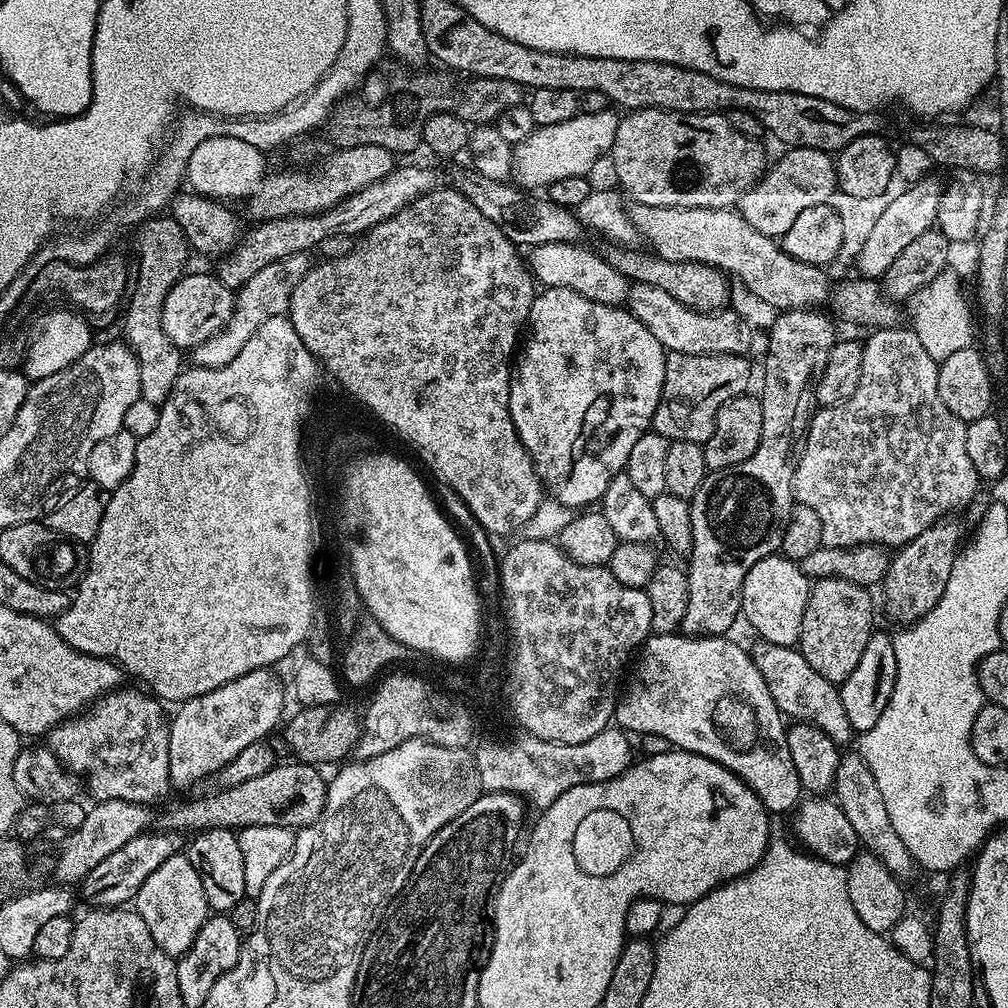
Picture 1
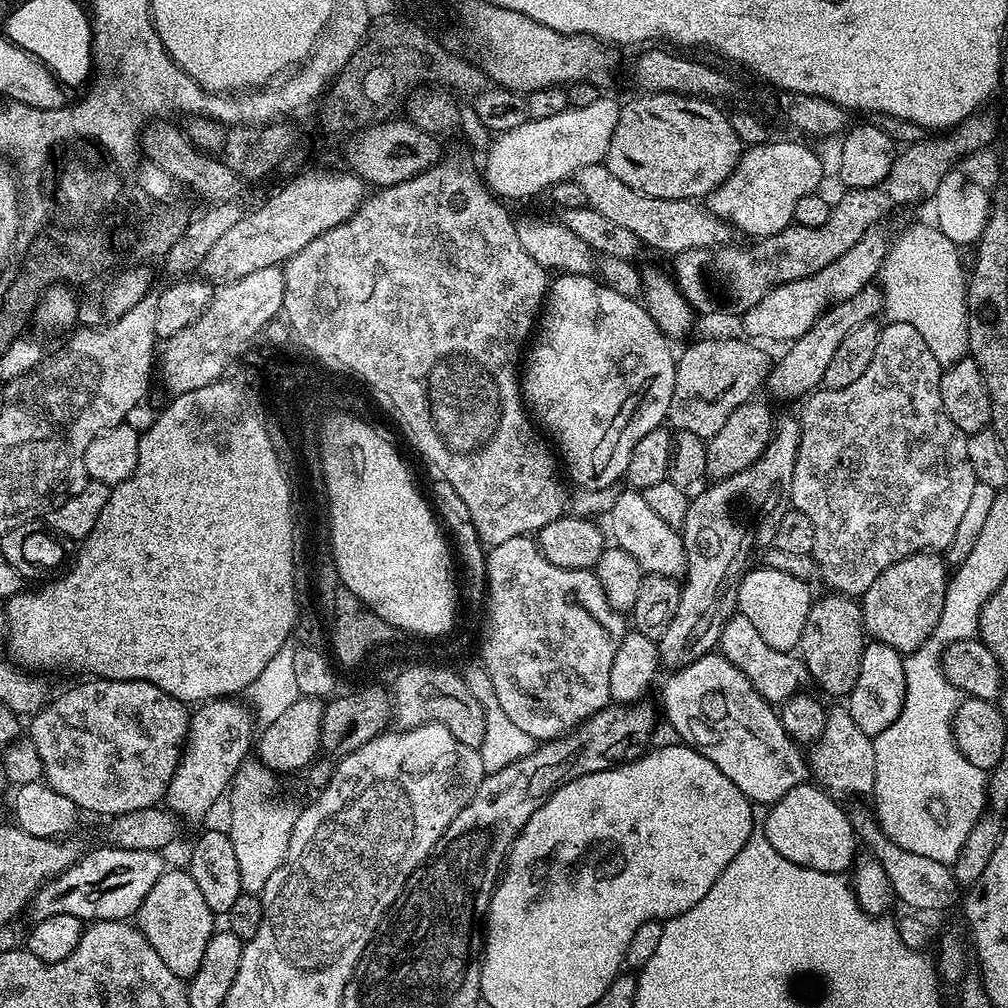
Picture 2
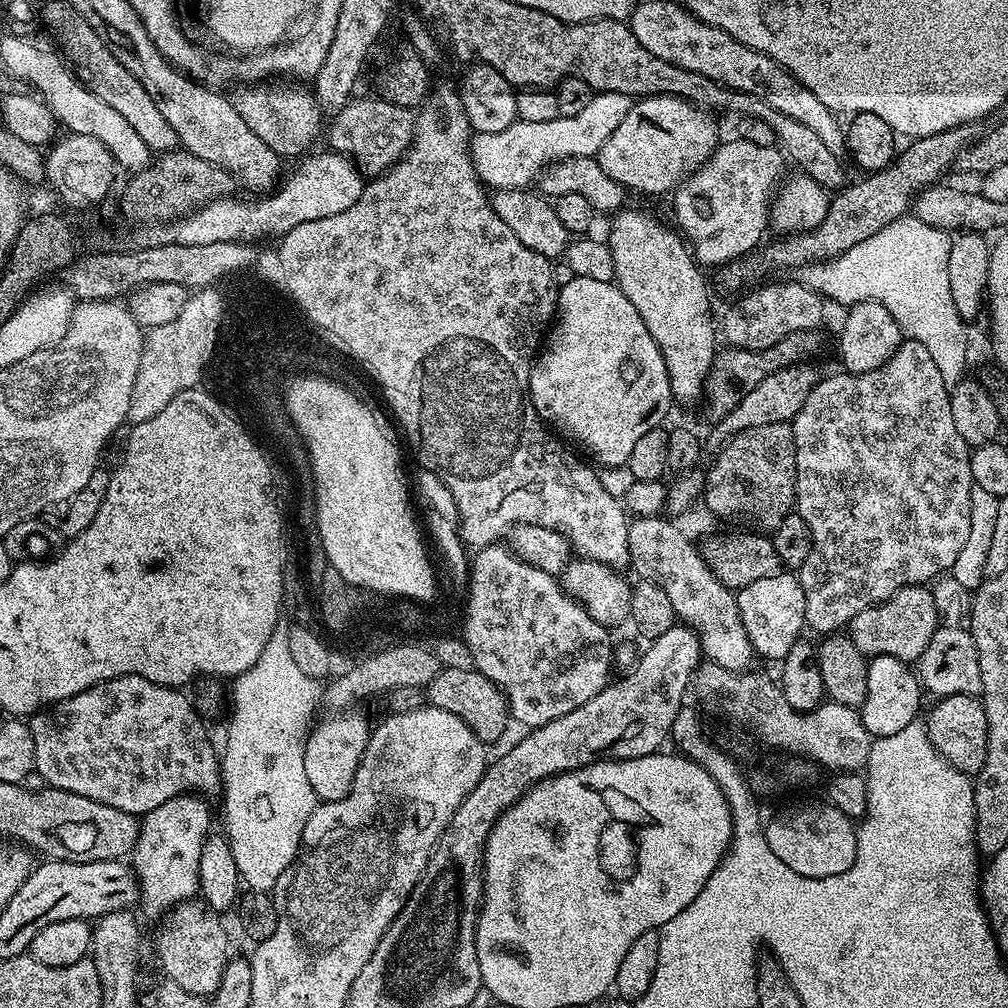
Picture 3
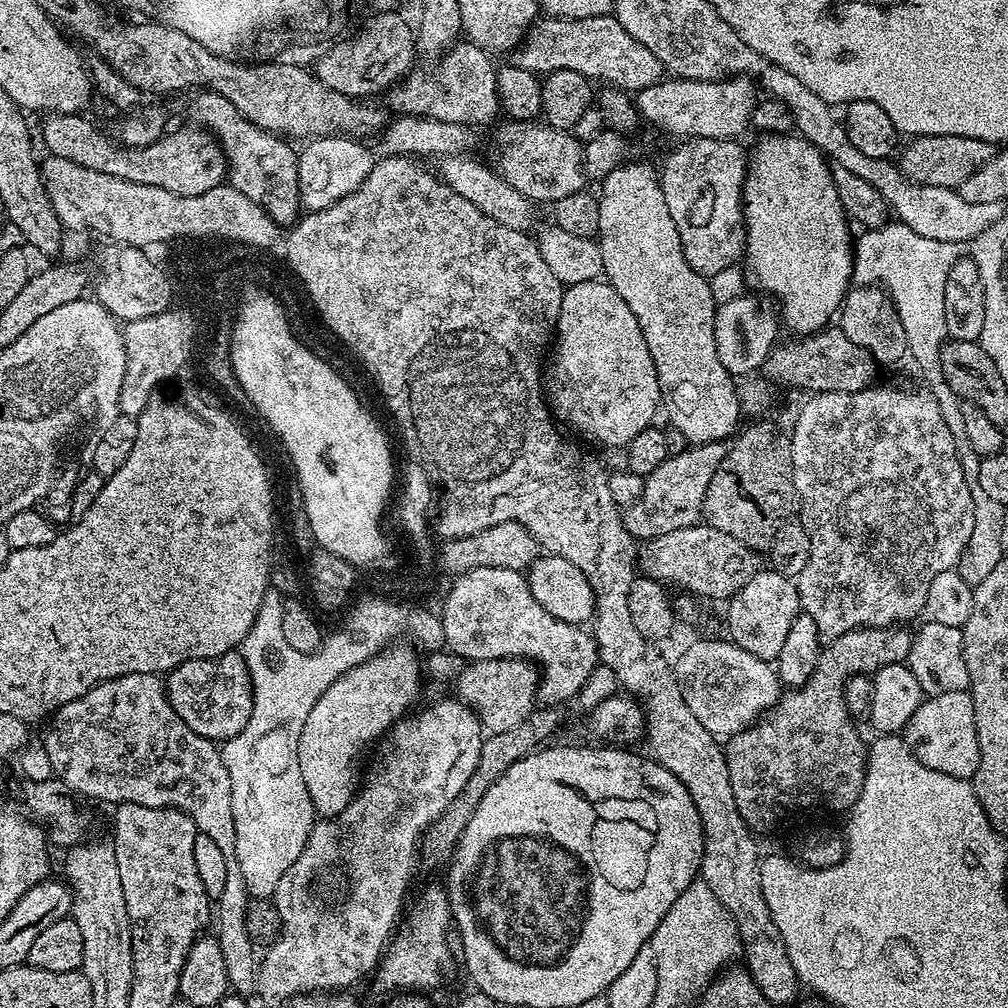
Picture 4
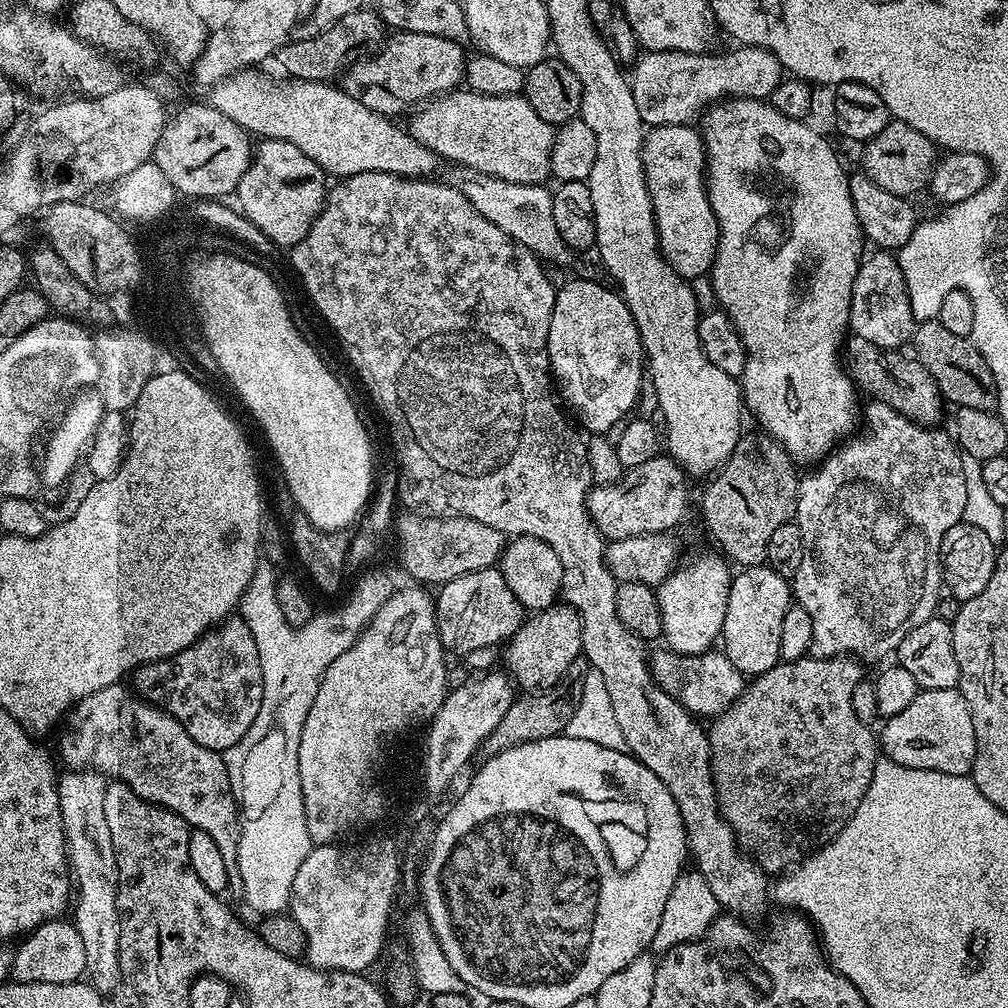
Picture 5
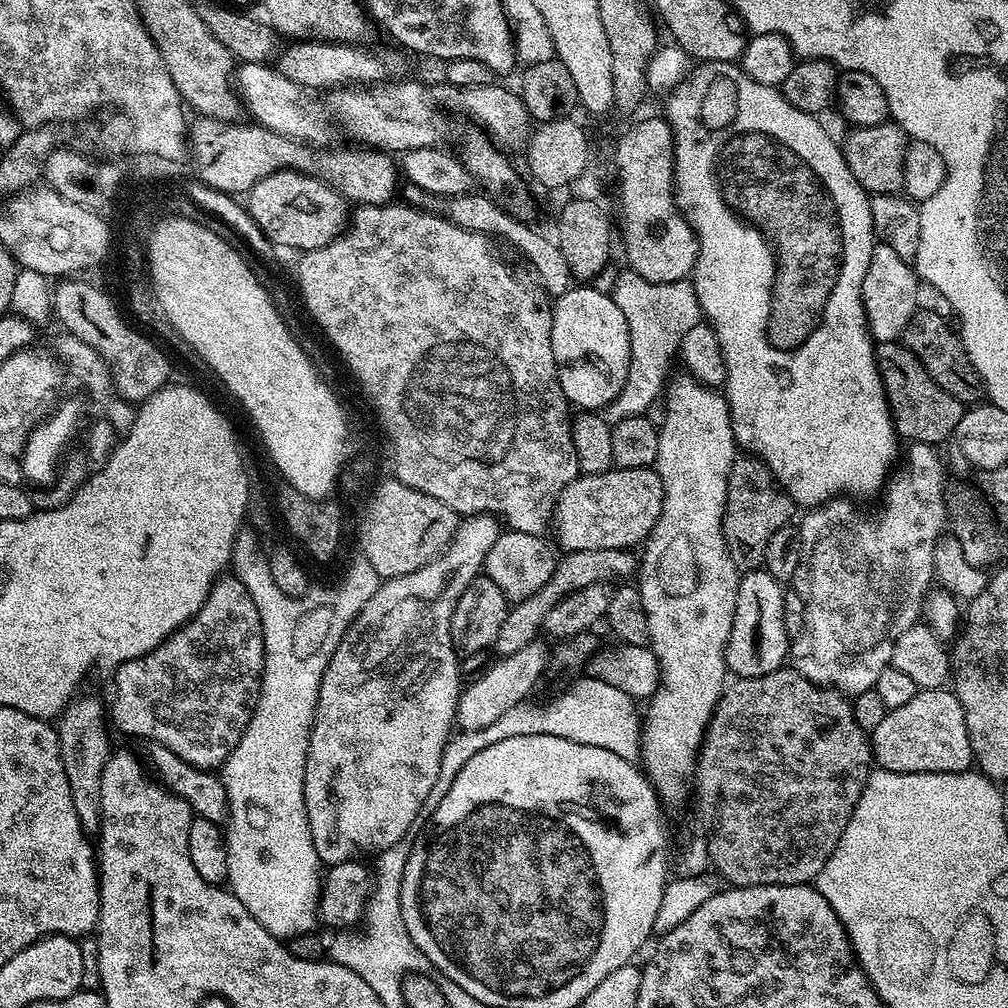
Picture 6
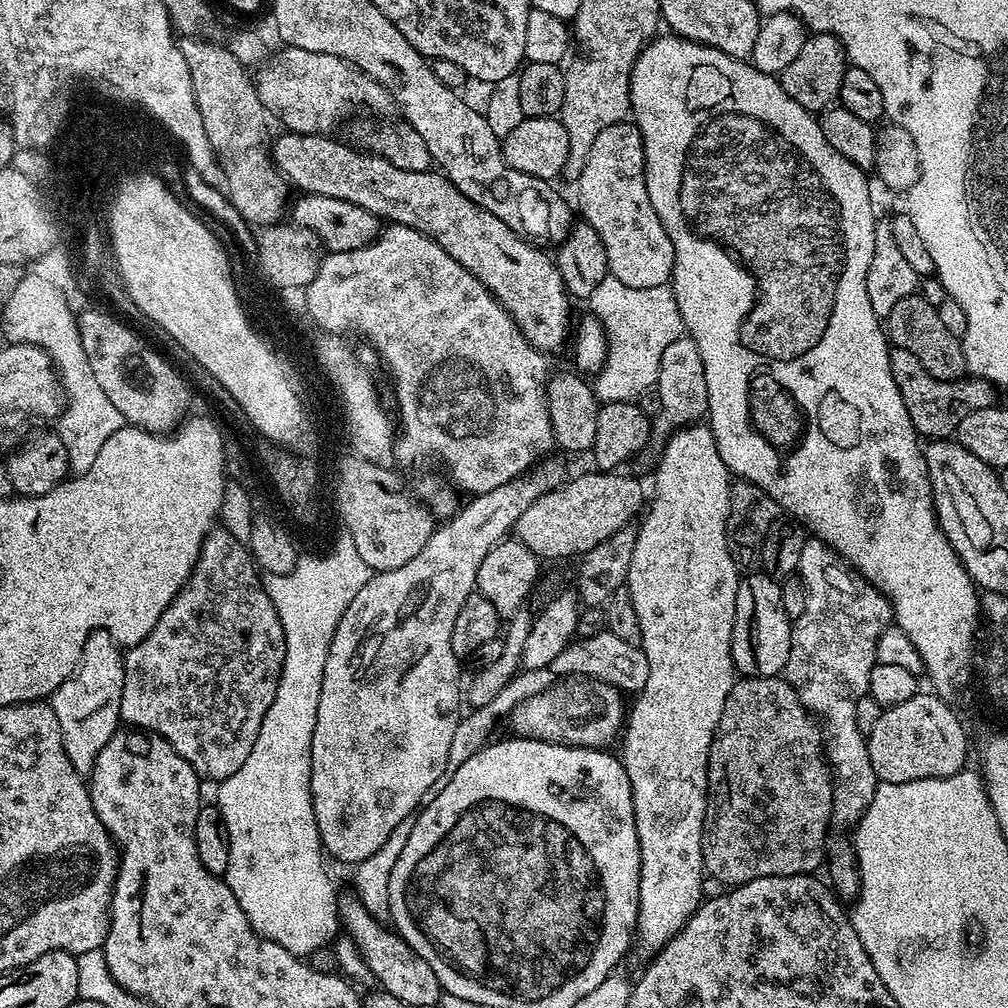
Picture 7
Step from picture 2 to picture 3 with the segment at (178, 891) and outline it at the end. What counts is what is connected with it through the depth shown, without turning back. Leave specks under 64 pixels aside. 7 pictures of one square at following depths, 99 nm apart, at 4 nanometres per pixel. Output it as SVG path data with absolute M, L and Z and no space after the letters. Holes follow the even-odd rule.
M193 898L175 905L163 921L165 924L156 944L156 956L168 975L167 979L195 996L210 998L216 993L220 975L224 973L230 956L228 932L220 920L223 920L221 913L215 912L203 899Z

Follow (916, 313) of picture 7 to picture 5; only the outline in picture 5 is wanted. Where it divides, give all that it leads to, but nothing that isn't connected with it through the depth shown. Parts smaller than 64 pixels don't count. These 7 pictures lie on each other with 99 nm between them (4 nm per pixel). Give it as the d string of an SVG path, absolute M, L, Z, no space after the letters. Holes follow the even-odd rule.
M938 319L925 320L917 323L910 344L911 347L916 347L915 359L920 360L922 366L926 366L926 370L930 370L938 390L949 405L970 410L997 411L998 390L994 382L994 374L990 374L990 366L986 366L986 358L982 358L982 354L969 337L958 337L946 330Z

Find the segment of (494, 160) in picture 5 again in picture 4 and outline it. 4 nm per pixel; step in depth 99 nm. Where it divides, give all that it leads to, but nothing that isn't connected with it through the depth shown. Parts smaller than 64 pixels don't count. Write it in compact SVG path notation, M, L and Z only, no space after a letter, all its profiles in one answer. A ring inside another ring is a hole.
M530 120L507 123L496 132L500 149L496 152L494 168L519 194L537 205L551 206L558 198L566 198L566 194L585 191L582 144L571 131Z

